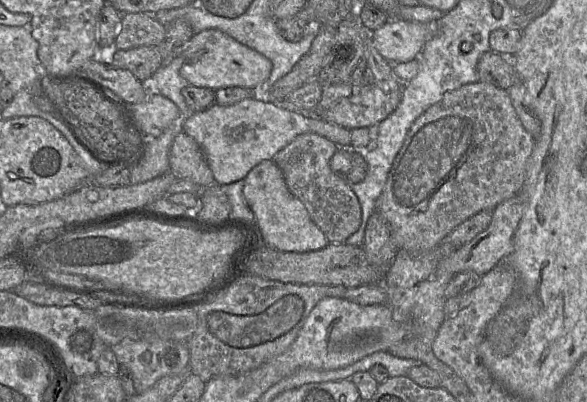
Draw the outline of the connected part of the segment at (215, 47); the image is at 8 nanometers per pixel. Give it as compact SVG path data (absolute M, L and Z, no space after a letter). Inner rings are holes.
M217 29L194 33L180 55L183 56L180 75L188 81L189 85L212 90L227 87L261 90L264 88L273 66L264 55Z

